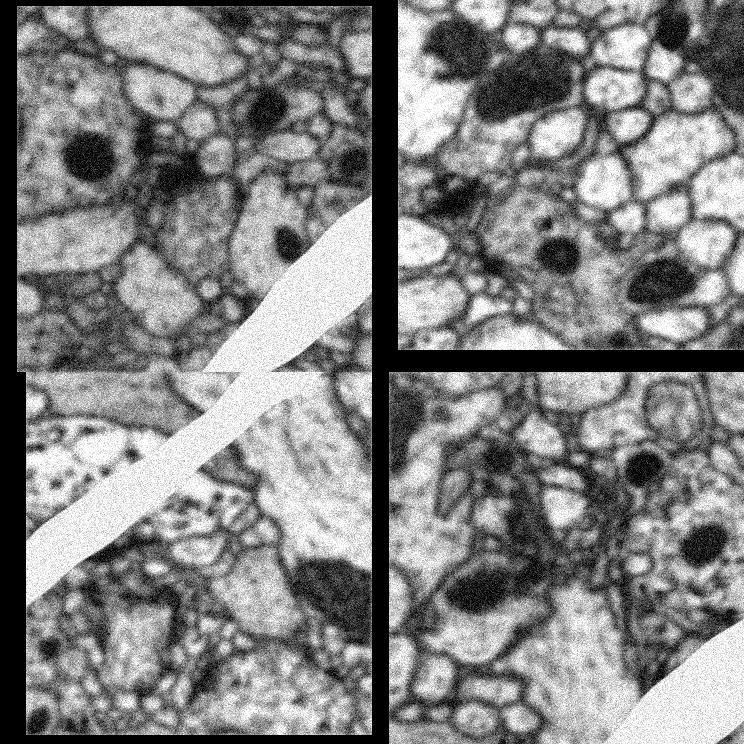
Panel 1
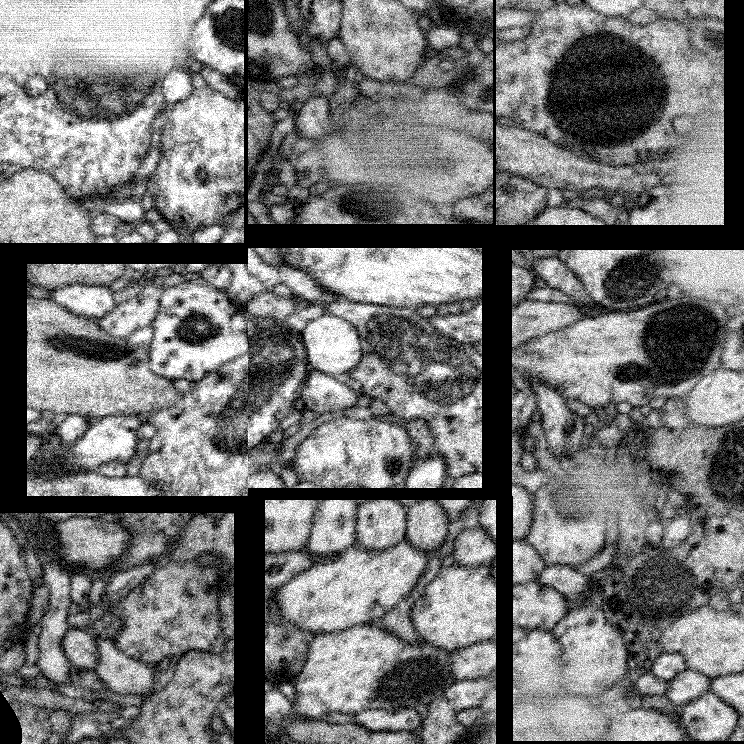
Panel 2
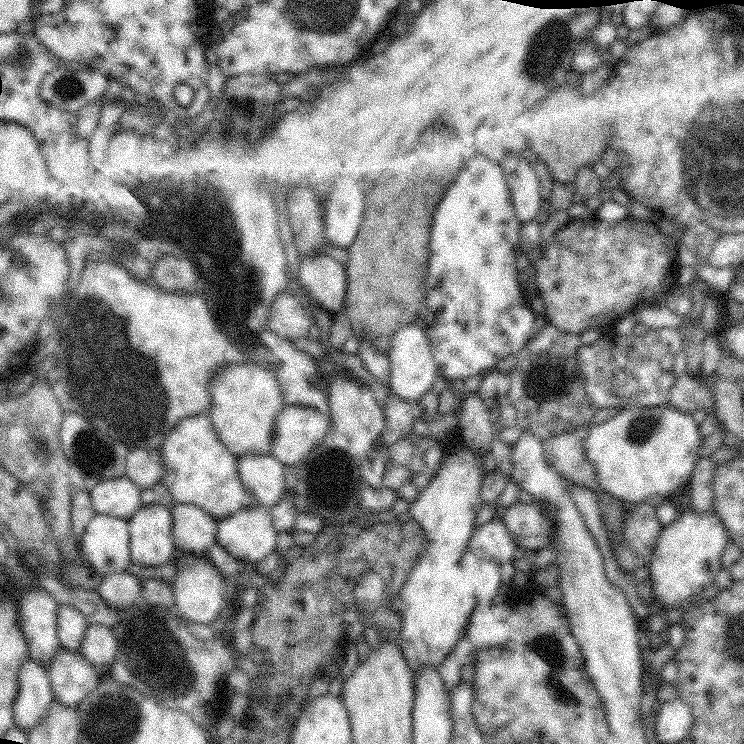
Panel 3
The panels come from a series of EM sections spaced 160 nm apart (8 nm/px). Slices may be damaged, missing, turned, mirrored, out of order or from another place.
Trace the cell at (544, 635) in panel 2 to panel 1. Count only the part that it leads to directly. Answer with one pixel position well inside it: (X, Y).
(665, 62)

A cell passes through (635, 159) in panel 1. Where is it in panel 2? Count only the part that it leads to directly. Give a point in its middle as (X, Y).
(460, 606)

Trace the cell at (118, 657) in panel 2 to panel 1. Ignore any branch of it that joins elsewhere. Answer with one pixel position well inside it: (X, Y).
(563, 508)

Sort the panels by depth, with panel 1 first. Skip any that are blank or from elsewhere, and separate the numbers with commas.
1, 3, 2

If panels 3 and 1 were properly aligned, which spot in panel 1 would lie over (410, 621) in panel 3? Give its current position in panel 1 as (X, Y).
(529, 335)

